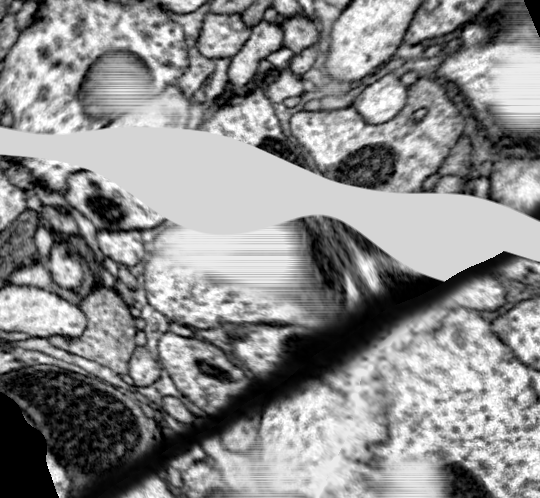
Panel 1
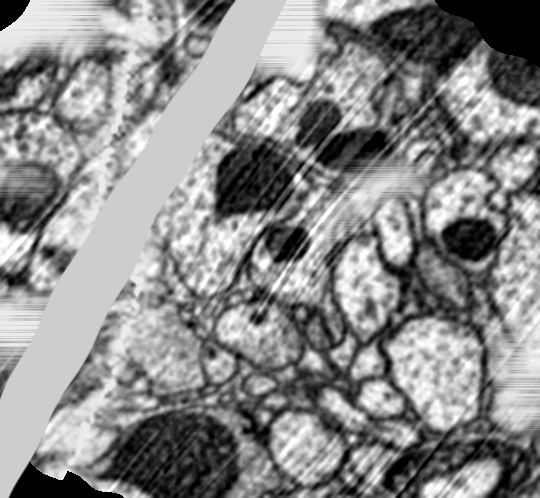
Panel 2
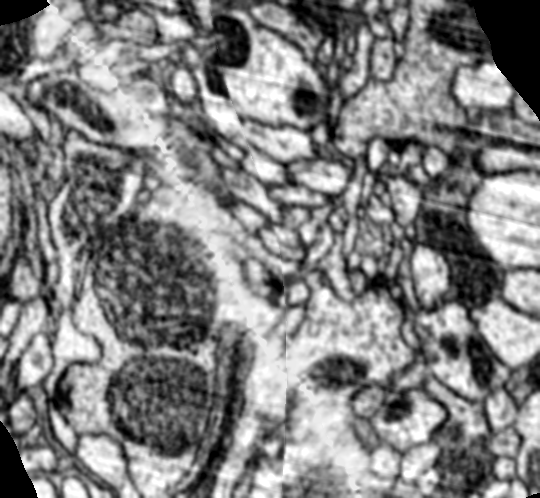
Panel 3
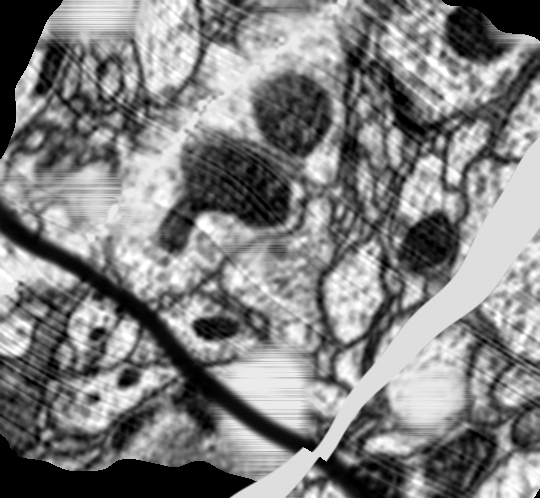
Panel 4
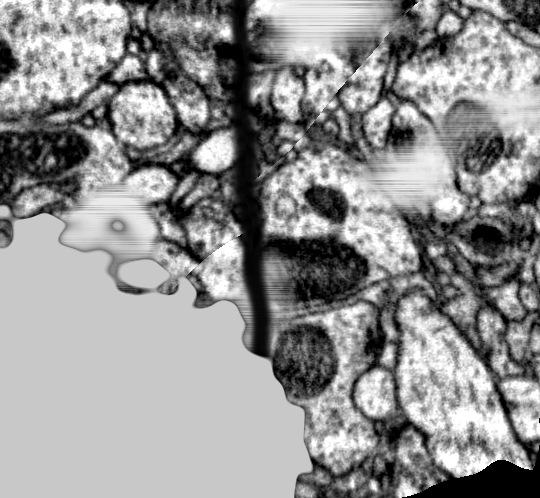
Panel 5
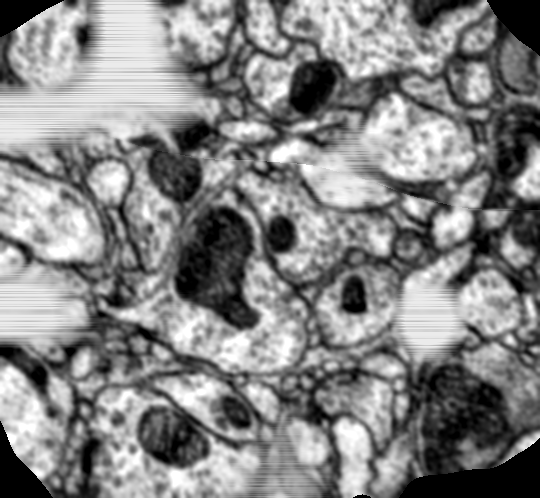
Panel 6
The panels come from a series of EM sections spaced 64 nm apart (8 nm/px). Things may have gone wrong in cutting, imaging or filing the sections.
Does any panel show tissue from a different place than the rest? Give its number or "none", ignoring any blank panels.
3

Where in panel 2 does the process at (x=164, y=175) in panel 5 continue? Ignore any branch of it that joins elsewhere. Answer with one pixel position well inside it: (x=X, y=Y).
(x=380, y=397)

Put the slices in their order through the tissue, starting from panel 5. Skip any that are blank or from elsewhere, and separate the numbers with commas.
5, 4, 6, 1, 2

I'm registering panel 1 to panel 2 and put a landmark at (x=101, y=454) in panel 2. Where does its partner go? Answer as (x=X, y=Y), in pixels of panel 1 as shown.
(x=10, y=373)

